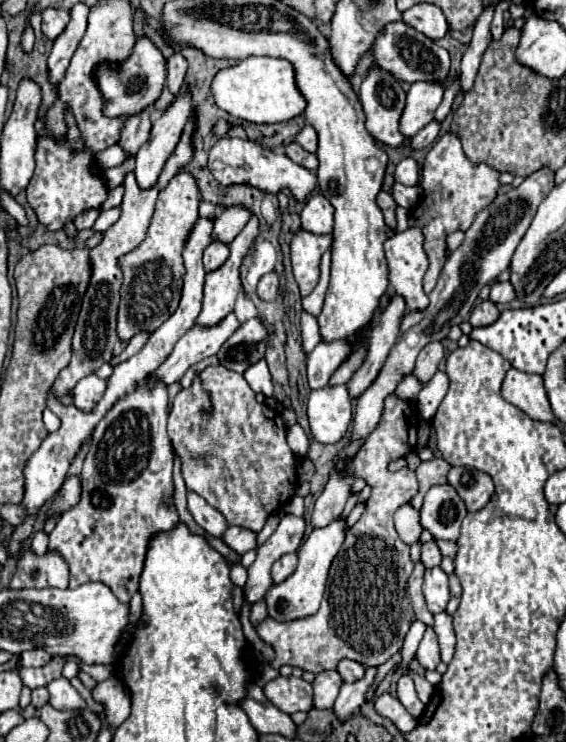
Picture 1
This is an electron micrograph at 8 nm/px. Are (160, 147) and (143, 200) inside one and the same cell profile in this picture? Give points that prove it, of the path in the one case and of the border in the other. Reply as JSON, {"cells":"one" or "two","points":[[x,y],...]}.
{"cells":"two","points":[[132,172],[135,174],[139,189],[152,189],[157,184],[165,163],[175,152],[181,140],[183,129],[191,117]]}

